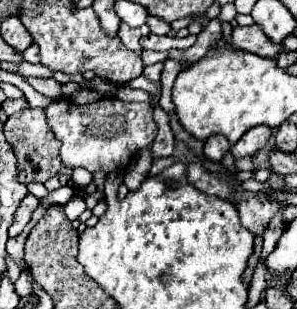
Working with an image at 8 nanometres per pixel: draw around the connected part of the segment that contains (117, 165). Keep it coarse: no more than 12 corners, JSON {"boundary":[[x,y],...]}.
{"boundary":[[55,99],[65,167],[125,171],[157,135],[149,103]]}

